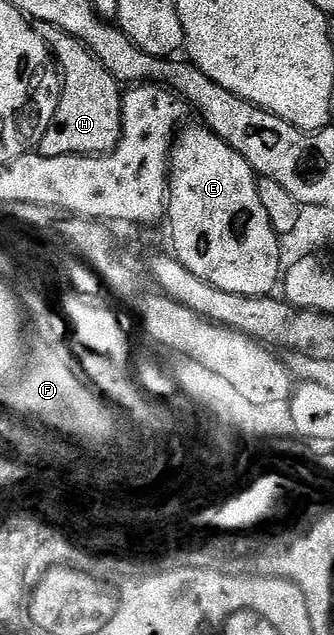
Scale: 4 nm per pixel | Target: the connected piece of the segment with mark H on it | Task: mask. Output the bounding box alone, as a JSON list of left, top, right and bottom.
[36,22,122,158]

